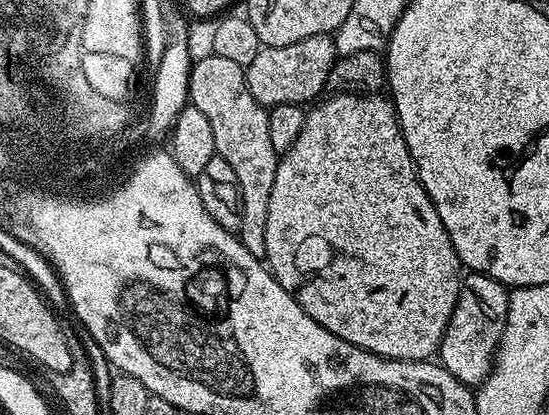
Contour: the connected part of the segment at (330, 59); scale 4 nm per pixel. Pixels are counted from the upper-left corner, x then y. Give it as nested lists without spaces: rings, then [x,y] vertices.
[[[331,35],[305,37],[305,41],[293,41],[293,45],[260,46],[257,57],[245,67],[249,93],[268,109],[288,103],[310,104],[324,94],[329,69],[333,69],[336,58],[335,40]]]

